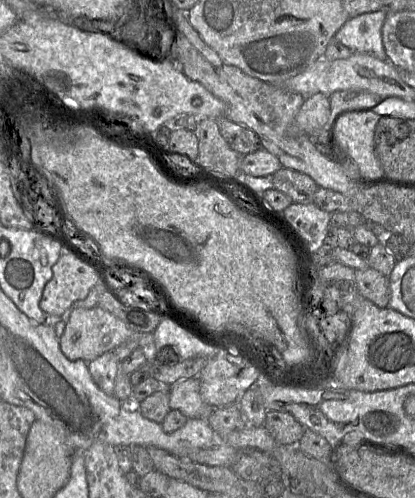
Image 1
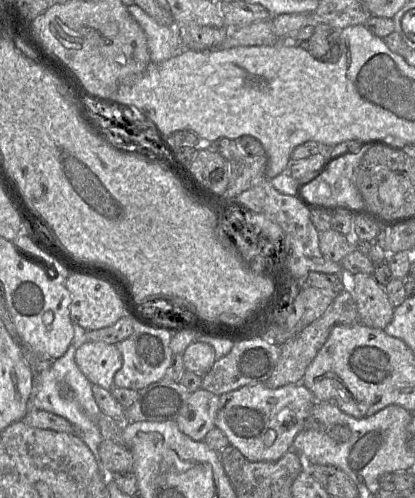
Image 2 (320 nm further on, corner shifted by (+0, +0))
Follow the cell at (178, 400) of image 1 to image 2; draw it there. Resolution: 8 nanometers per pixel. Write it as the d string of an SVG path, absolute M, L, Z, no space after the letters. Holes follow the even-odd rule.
M264 383L247 385L219 396L215 427L252 462L274 462L293 450L296 435L303 430L315 404L313 394L302 384L269 388Z

